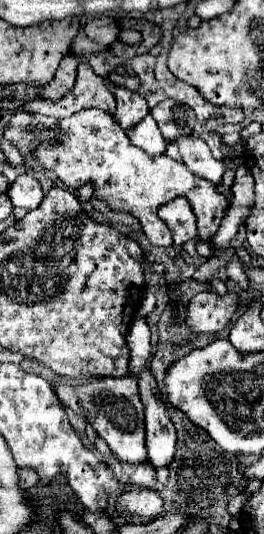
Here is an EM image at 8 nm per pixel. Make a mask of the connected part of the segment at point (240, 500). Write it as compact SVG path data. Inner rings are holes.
M244 492L244 494L238 494L238 498L232 498L226 506L228 506L228 512L234 516L234 518L238 518L240 516L240 510L242 510L242 506L246 504L246 500L248 500L248 492Z

